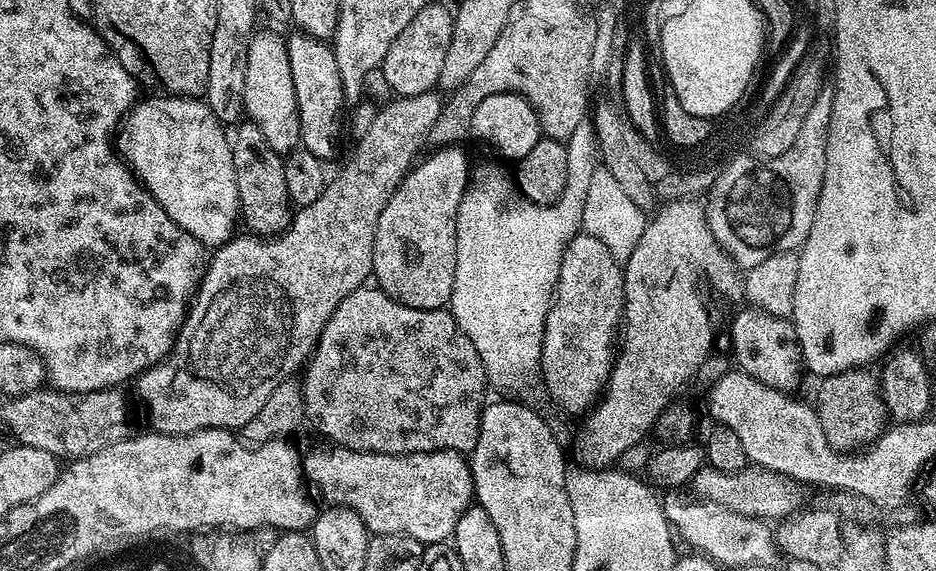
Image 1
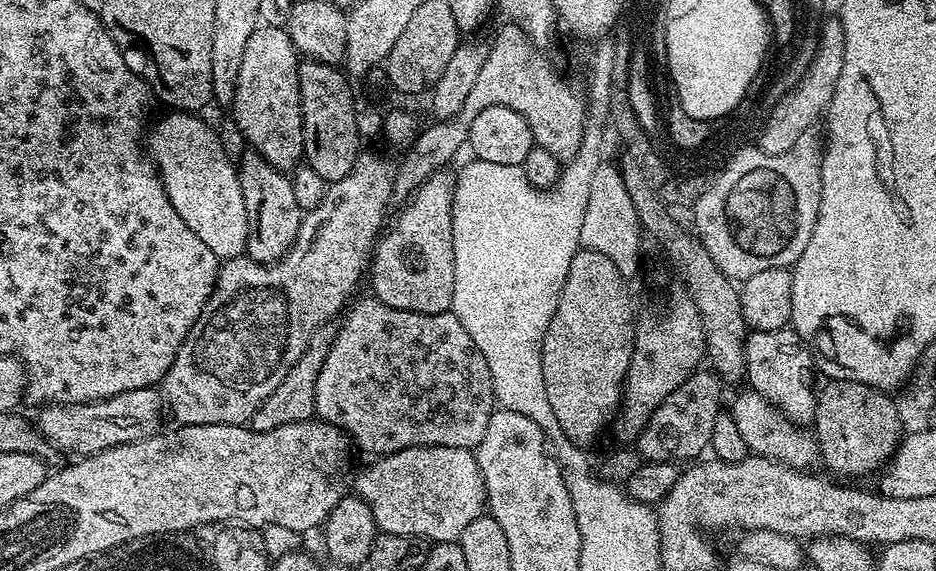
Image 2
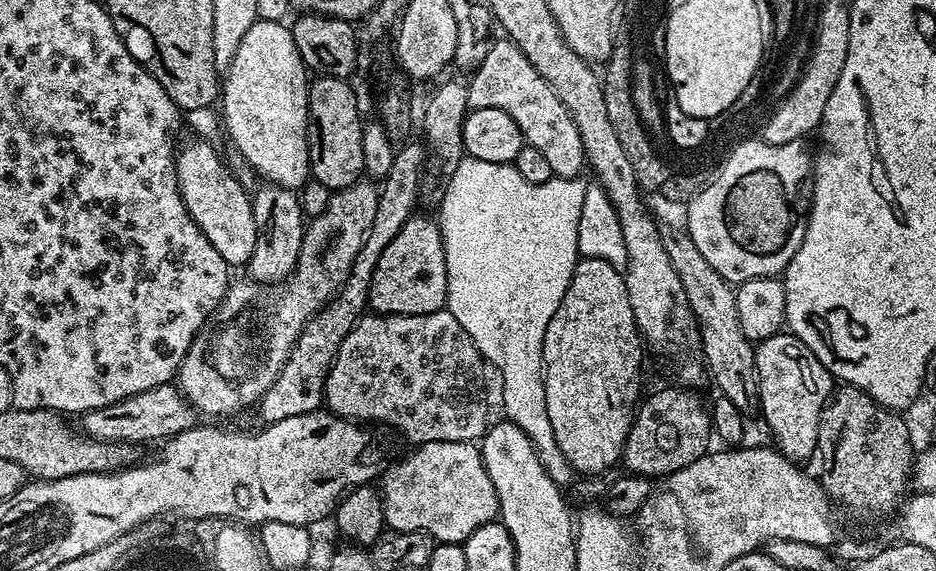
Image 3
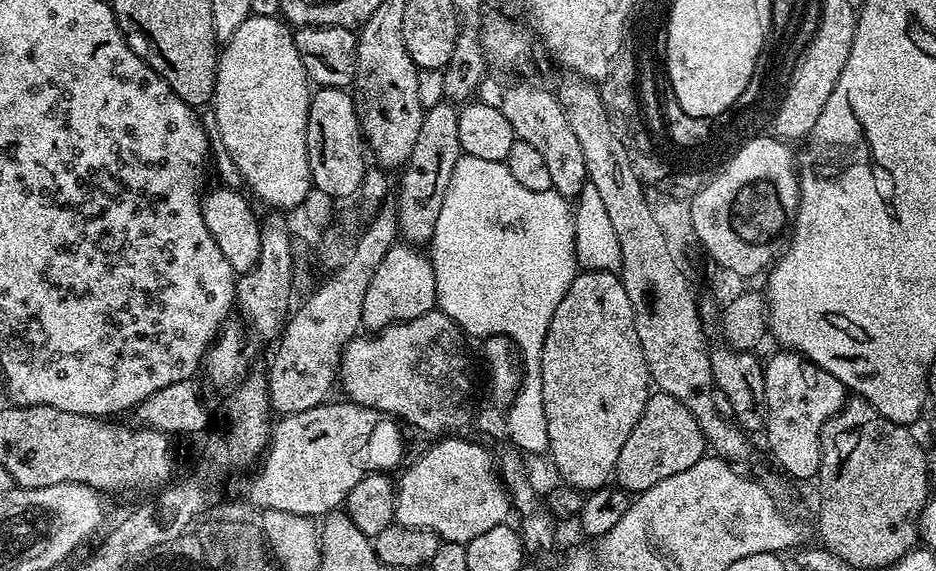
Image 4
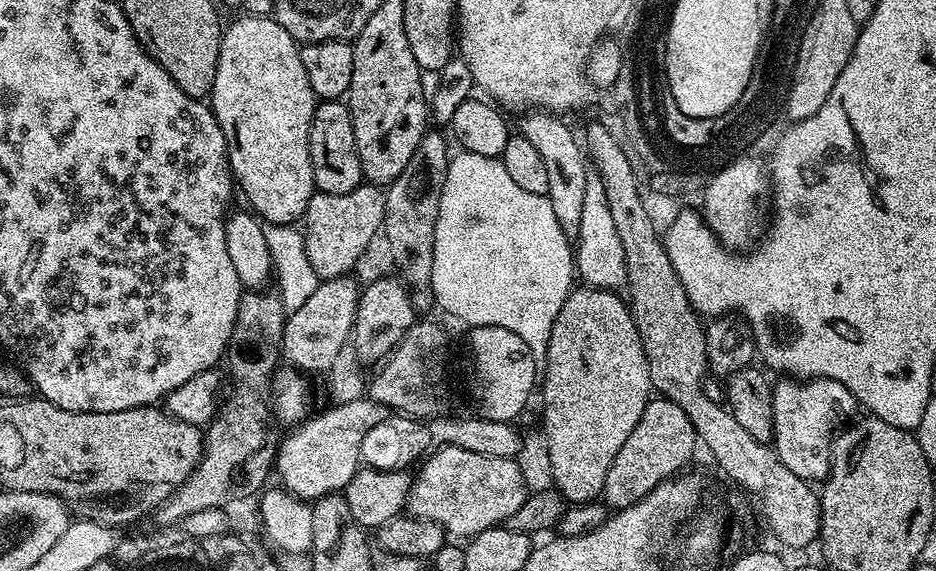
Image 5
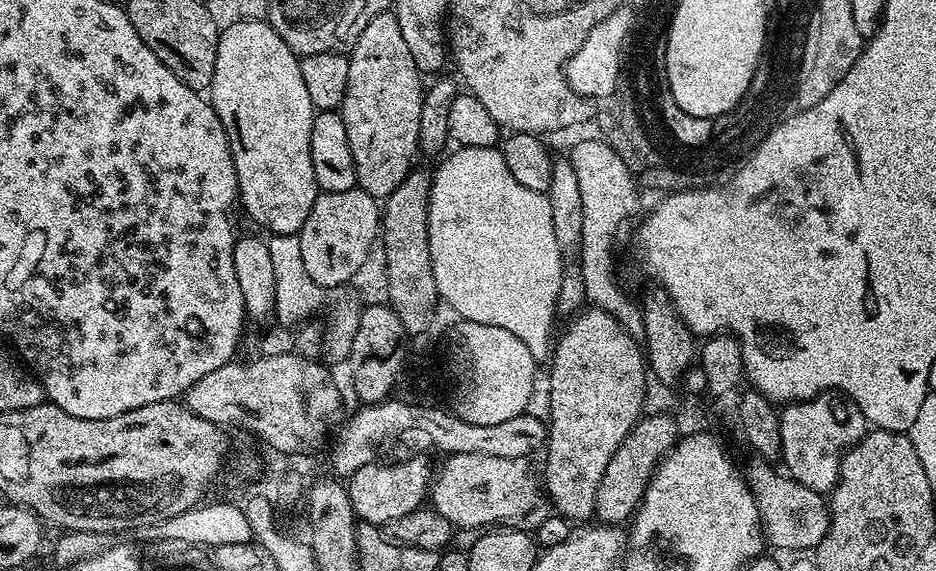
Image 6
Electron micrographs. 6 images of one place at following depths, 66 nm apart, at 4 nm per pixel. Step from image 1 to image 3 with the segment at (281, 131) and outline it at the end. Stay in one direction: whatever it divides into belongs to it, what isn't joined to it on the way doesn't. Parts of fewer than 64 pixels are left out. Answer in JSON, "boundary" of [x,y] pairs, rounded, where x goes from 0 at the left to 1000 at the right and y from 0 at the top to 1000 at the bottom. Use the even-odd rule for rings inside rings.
{"boundary":[[[275,33],[259,75],[254,79],[254,95],[237,133],[237,182],[239,175],[239,224],[248,243],[256,273],[279,308],[278,315],[295,322],[297,327],[319,333],[329,320],[331,303],[329,285],[329,151],[331,128],[325,117],[323,95],[314,81],[311,47],[297,35]]]}

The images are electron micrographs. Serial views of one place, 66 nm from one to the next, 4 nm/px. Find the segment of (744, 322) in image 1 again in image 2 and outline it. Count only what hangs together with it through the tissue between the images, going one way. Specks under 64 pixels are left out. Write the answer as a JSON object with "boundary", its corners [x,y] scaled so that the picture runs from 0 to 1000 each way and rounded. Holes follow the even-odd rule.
{"boundary":[[[843,571],[822,581],[800,580],[795,599],[796,651],[798,678],[811,694],[816,694],[848,743],[863,746],[872,727],[874,692],[874,646],[868,627],[868,615],[859,604],[859,595],[850,576]]]}

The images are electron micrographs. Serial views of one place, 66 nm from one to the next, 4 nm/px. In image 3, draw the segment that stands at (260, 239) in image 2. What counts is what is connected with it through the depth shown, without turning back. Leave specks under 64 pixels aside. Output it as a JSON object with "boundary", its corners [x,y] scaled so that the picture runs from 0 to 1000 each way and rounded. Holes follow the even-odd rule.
{"boundary":[[[285,319],[277,326],[269,340],[272,424],[271,445],[267,445],[263,464],[263,483],[275,497],[294,497],[307,490],[316,471],[318,445],[323,438],[327,382],[319,345],[311,331]]]}

